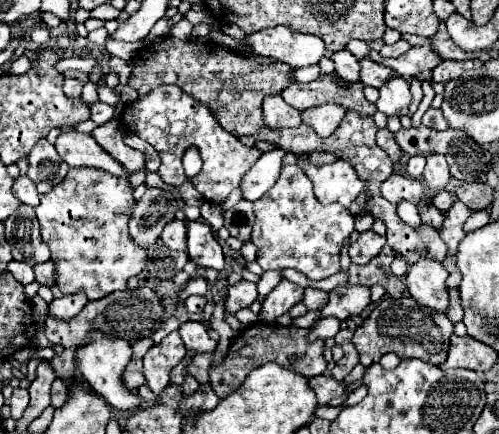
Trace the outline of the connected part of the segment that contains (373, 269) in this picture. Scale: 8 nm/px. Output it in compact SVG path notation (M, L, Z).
M385 245L381 249L381 253L371 259L371 263L367 263L367 265L351 263L351 267L349 267L349 283L361 283L361 285L367 285L367 287L379 283L389 291L389 295L393 299L403 297L405 283L403 283L401 277L395 277L391 273L391 267L389 267L393 263L393 259L395 259L395 251L391 251L391 247Z

